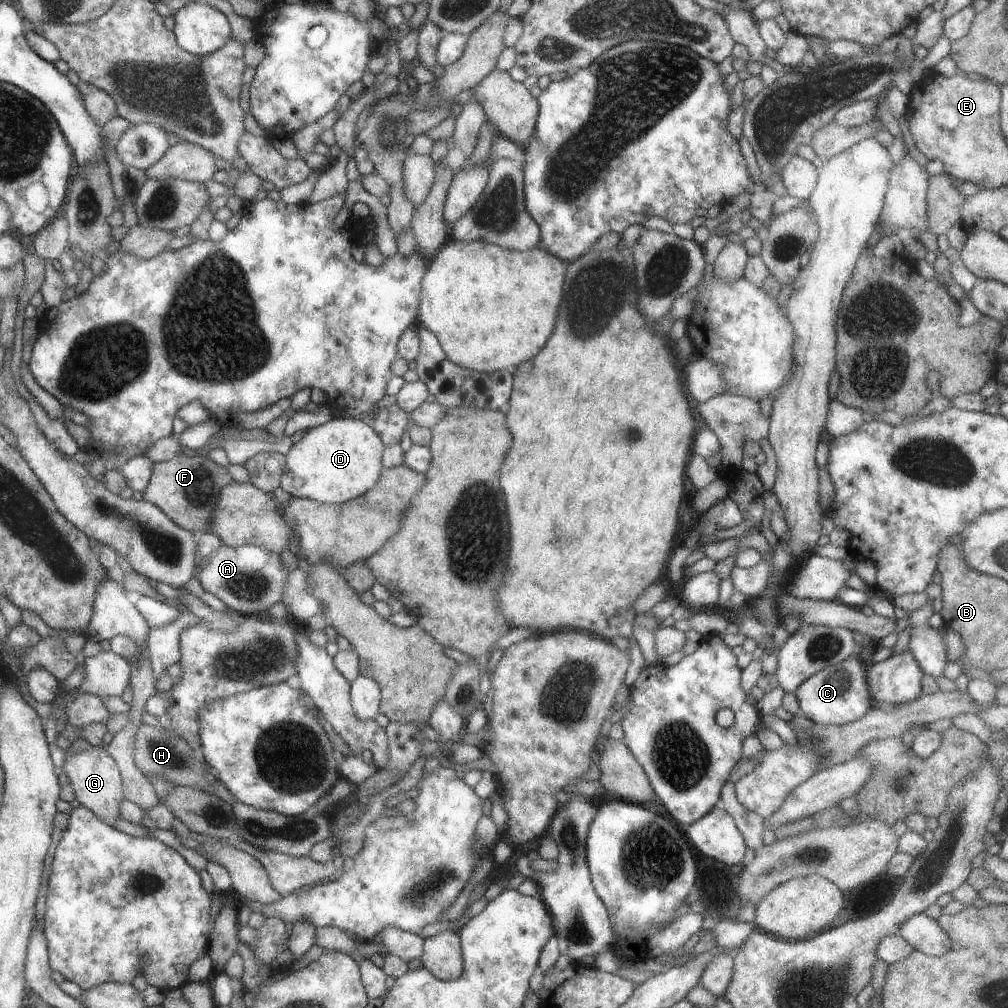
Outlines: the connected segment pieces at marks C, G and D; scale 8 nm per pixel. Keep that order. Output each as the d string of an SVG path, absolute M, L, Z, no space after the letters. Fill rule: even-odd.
M849 655L836 665L827 665L806 678L794 690L798 702L798 717L809 718L822 725L842 725L862 717L872 705L865 664L858 655Z
M95 744L87 750L64 756L61 772L74 792L75 805L88 808L100 821L113 825L121 819L118 813L122 795L122 780L113 759L104 751L103 745Z
M331 417L327 422L310 428L284 455L284 471L278 480L278 487L287 496L311 499L320 503L343 504L367 492L382 473L380 458L384 449L376 432L360 419Z

